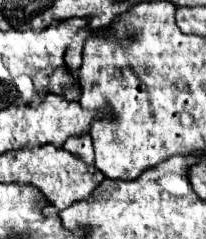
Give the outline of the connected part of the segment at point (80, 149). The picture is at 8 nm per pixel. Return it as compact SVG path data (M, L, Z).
M69 136L69 140L63 144L65 150L75 152L77 156L83 156L87 164L93 162L93 142L91 136Z

